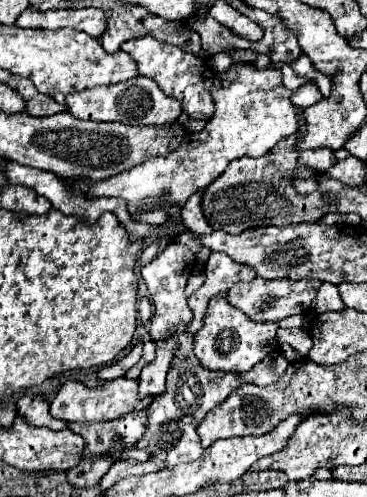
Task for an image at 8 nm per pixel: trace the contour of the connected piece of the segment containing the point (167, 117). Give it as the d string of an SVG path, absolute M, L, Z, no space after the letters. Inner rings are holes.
M137 75L121 85L107 85L97 89L85 89L81 93L67 95L67 107L77 119L85 121L119 121L129 125L165 125L173 123L181 115L181 105L175 97L169 97L161 87L143 75Z

